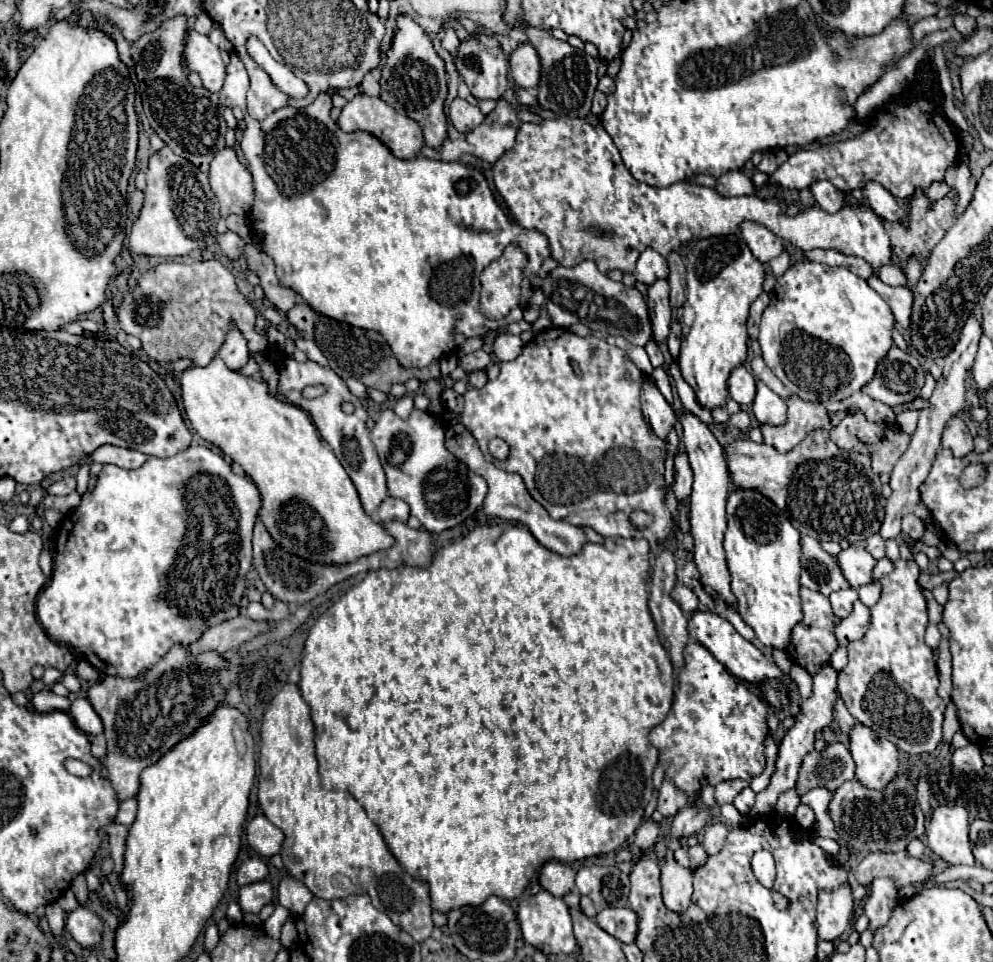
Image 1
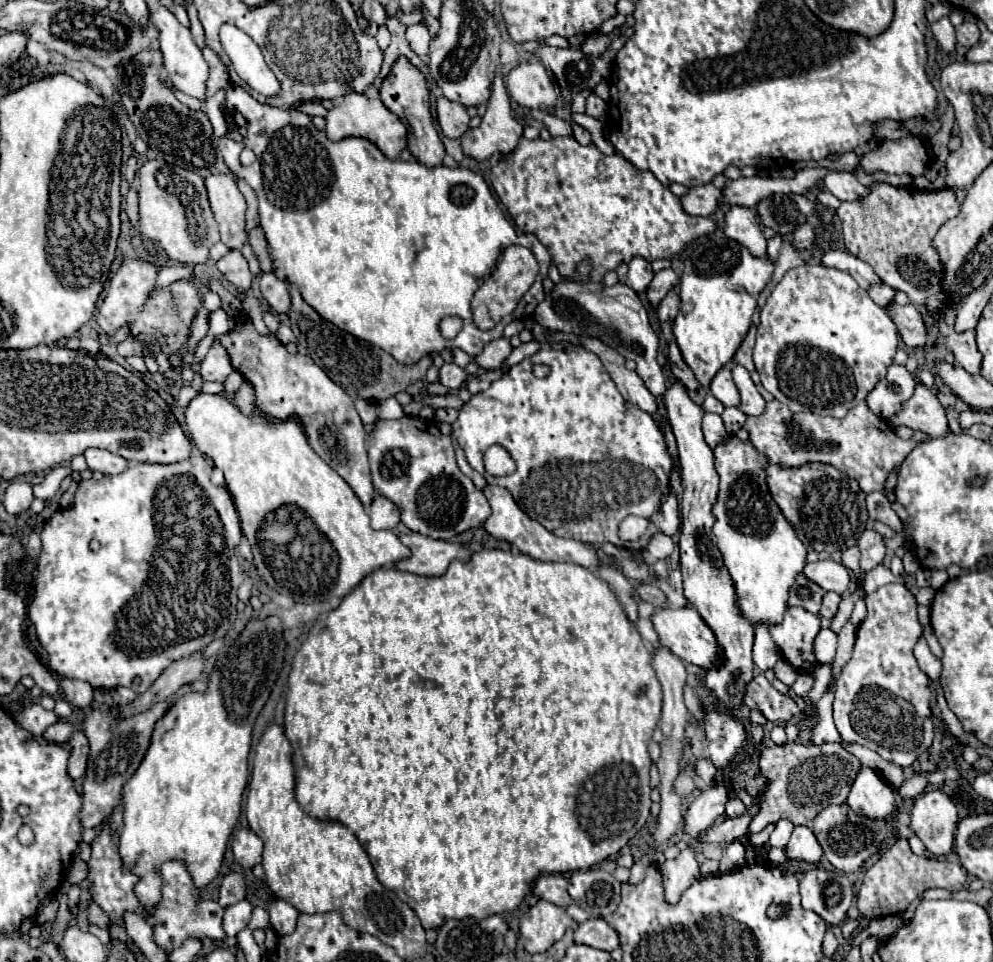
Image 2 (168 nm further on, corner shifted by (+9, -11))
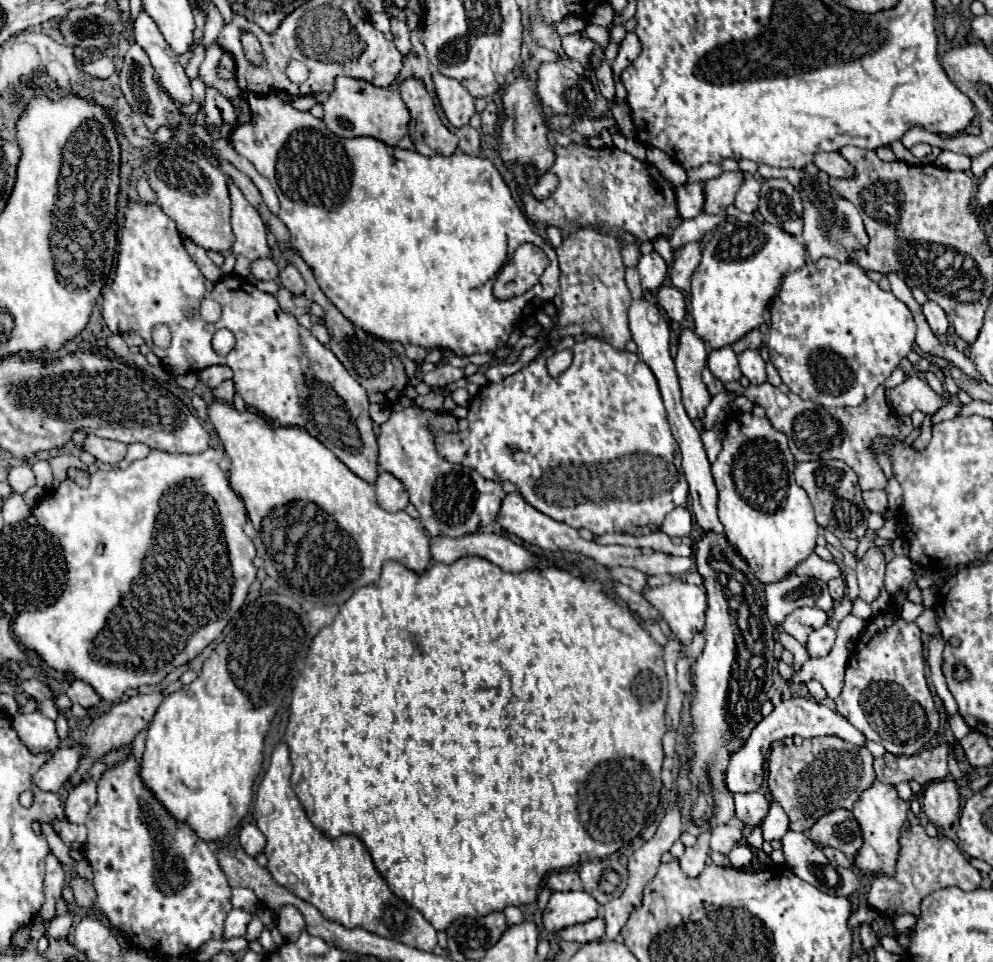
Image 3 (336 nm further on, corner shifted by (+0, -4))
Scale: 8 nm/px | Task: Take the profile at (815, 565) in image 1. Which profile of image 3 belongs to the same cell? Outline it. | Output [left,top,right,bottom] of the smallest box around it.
[766,574,832,640]

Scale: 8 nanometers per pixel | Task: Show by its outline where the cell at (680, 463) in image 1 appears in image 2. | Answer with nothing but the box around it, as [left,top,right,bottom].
[653,493,681,537]

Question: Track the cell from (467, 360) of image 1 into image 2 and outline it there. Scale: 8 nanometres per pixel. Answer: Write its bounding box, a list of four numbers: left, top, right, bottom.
[439,363,467,389]

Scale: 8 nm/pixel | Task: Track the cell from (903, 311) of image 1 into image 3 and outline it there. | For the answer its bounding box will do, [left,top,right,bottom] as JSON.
[922,300,948,336]

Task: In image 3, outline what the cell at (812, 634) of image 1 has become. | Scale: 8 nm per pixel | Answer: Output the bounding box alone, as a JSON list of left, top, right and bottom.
[782,608,828,646]

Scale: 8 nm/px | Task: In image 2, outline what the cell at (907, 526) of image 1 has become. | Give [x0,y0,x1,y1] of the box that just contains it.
[867,491,903,533]

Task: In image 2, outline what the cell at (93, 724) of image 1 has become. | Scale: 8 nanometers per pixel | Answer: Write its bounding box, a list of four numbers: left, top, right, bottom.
[43,719,75,745]

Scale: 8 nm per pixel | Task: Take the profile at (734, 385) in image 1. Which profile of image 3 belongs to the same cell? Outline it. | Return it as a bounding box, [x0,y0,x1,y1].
[708,346,742,384]

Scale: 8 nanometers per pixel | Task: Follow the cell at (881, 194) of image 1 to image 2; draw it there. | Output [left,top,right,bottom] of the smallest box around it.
[823,169,867,201]

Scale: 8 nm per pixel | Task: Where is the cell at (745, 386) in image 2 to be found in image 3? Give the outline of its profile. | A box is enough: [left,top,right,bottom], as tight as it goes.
[738,350,766,384]

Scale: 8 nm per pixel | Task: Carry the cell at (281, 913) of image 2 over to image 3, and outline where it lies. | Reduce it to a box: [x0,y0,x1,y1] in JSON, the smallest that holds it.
[276,906,306,942]

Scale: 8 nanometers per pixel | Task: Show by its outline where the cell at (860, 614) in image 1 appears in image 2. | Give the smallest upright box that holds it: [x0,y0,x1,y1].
[813,629,837,663]

